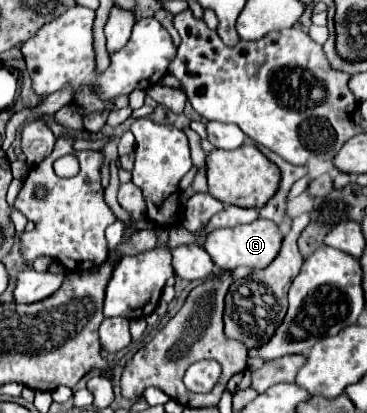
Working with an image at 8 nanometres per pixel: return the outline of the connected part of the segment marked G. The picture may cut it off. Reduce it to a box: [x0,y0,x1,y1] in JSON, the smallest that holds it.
[204,218,282,270]

